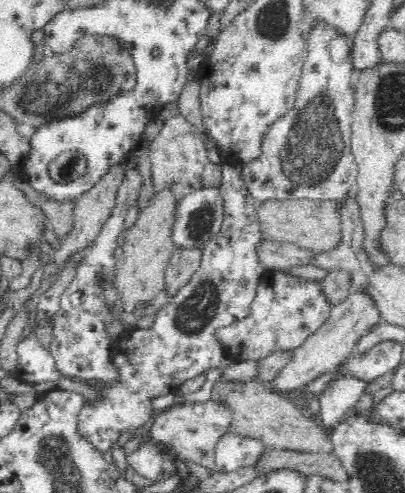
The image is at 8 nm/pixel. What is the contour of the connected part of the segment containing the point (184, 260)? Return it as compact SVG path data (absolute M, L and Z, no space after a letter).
M180 250L175 251L171 256L163 284L167 302L170 302L180 292L180 288L191 279L191 276L200 266L201 258L202 250L200 252L196 252L195 250Z

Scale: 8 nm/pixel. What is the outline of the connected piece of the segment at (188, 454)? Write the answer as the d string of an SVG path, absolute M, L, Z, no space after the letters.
M202 400L202 402L186 402L174 405L156 415L152 424L150 436L152 440L162 444L172 452L181 462L184 459L194 460L203 468L207 468L209 475L214 475L215 452L217 442L229 433L230 422L234 421L229 406L223 407L222 400Z

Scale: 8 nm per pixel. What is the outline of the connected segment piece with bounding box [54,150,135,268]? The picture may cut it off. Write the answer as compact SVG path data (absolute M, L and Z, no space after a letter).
M126 151L121 159L115 163L110 163L100 175L100 178L96 181L96 184L92 188L89 188L86 192L83 192L78 198L73 200L73 215L74 222L73 228L68 236L64 236L60 241L60 249L54 254L55 266L57 266L67 257L70 251L83 247L84 245L90 245L94 242L95 238L102 232L104 223L110 218L111 211L115 207L117 191L122 186L122 180L126 178L126 172L135 164L134 155L132 151Z

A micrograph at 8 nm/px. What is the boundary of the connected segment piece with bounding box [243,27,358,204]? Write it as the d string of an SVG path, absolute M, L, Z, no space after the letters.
M319 27L308 36L306 45L300 90L294 108L268 132L262 156L252 164L243 166L246 186L258 204L283 200L318 201L320 198L336 201L343 193L355 189L358 163L351 153L351 114L354 100L351 84L354 72L351 71L349 57L350 41L331 32L329 28Z

